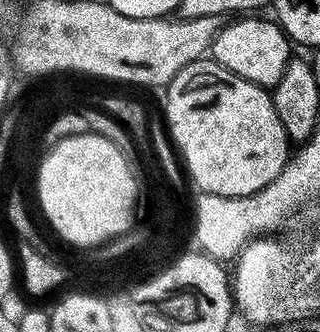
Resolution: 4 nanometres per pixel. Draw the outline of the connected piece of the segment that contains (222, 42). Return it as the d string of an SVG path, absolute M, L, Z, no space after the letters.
M235 18L223 27L213 45L213 59L233 74L271 90L281 78L287 61L292 59L293 48L278 23L255 19L259 18Z

